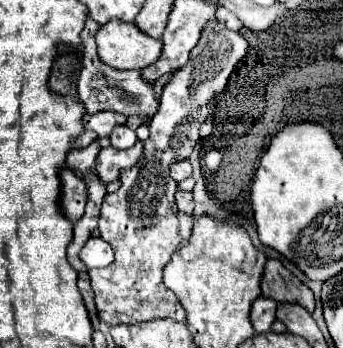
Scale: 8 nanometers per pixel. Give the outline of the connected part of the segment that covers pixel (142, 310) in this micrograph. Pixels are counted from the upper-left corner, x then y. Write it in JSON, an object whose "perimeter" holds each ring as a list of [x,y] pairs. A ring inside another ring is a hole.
{"perimeter":[[[217,18],[209,20],[197,46],[189,54],[189,62],[175,72],[163,88],[161,106],[149,124],[151,134],[143,142],[143,156],[133,168],[121,172],[121,188],[105,194],[99,214],[99,232],[115,250],[115,262],[107,268],[89,270],[89,278],[99,318],[107,326],[153,318],[185,322],[185,312],[177,296],[167,290],[161,280],[165,264],[177,246],[189,238],[193,226],[193,218],[175,206],[177,182],[169,178],[169,164],[189,158],[199,140],[199,128],[209,116],[209,102],[223,92],[227,78],[245,54],[247,40],[239,32],[227,30]]]}

